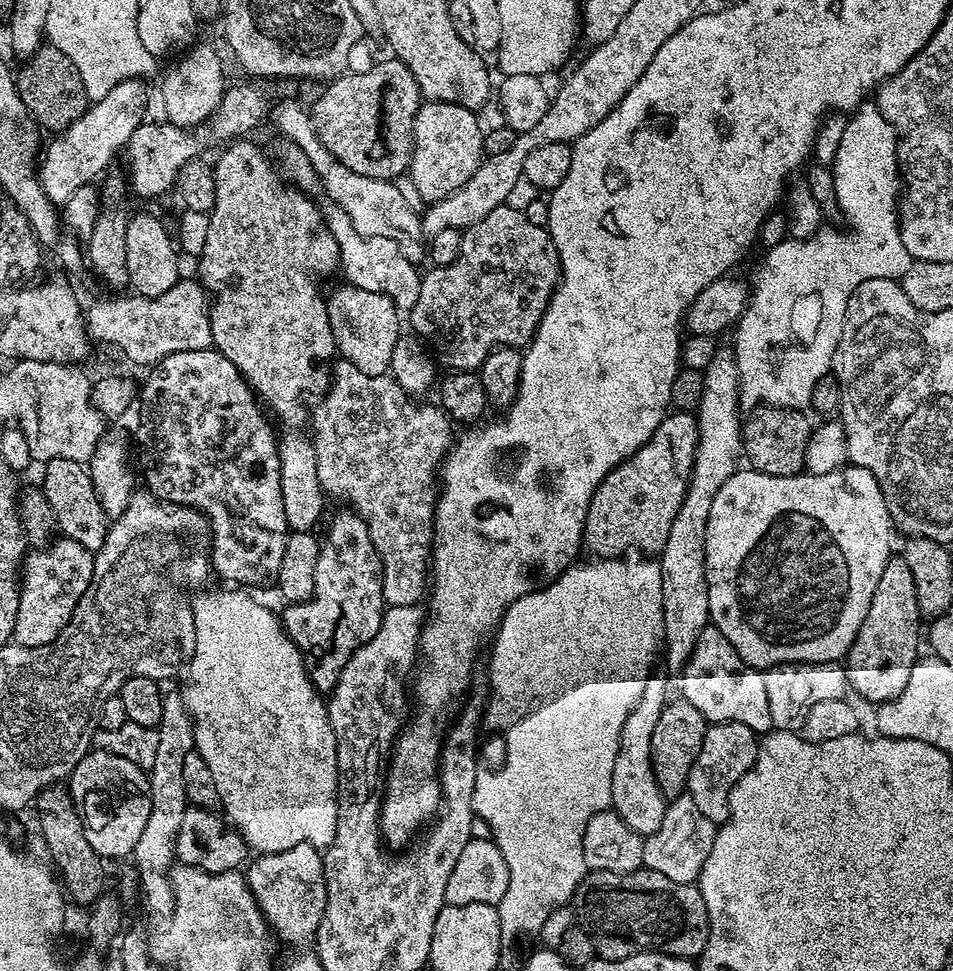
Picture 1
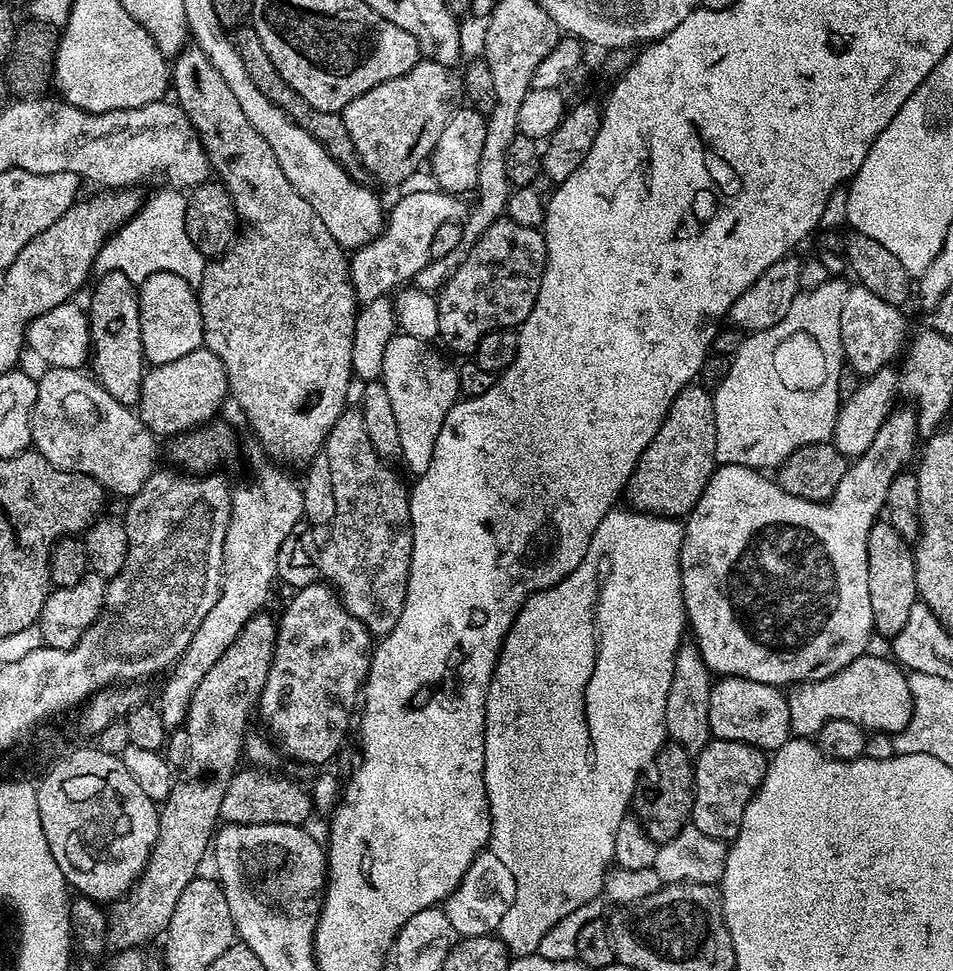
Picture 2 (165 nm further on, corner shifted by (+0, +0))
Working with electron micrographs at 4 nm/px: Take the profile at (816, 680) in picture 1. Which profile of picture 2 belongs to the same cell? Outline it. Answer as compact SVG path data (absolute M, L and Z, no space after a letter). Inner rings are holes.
M865 654L854 658L850 666L838 670L833 676L827 676L821 680L806 680L803 684L795 685L787 693L790 706L790 726L792 736L796 738L812 738L826 722L834 718L846 718L846 722L854 722L859 728L872 732L888 732L895 734L907 726L912 717L912 695L908 685L908 676L905 669L895 659L884 656L872 656Z

